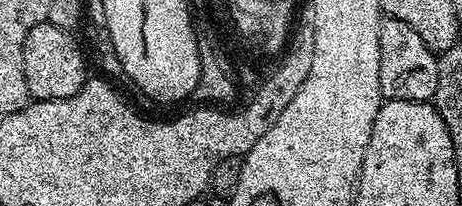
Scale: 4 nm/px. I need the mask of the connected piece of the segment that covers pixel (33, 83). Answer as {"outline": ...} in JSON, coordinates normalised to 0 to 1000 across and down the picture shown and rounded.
{"outline":[[[104,97],[76,117],[76,136],[58,155],[58,194],[50,214],[50,350],[65,481],[82,495],[136,485],[145,466],[162,466],[162,447],[180,427],[188,388],[184,282],[175,267],[173,214],[158,180],[152,150],[119,136],[119,117]]]}

